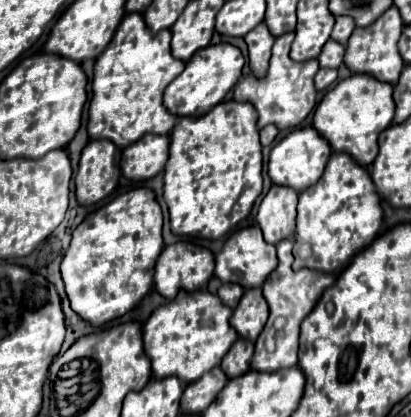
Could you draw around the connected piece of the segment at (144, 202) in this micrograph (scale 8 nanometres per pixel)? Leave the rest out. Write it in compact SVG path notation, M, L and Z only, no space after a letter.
M135 188L125 194L115 196L111 202L105 206L97 208L91 212L73 232L71 246L67 248L63 262L61 262L61 274L65 282L65 290L71 302L71 308L89 324L101 326L109 320L115 320L135 308L143 296L151 290L153 286L153 266L157 256L163 250L163 214L161 206L155 200L153 190L149 188Z

